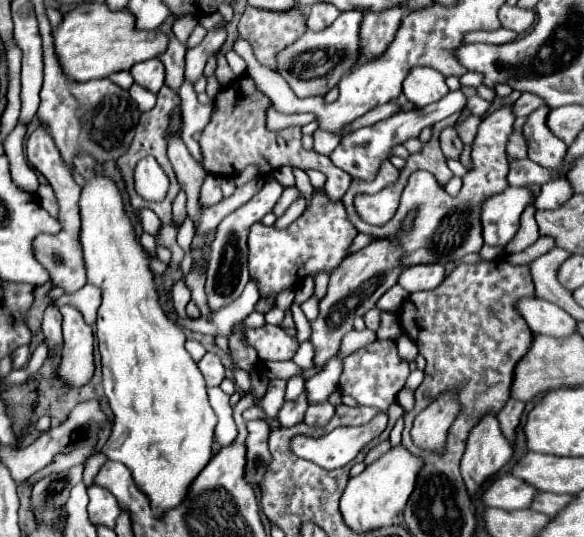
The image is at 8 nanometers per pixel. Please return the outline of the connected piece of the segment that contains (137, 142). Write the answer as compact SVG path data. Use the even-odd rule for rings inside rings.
M162 86L160 92L158 92L156 96L158 96L156 106L154 106L150 112L144 112L144 114L140 116L140 122L138 122L138 126L136 126L136 134L134 134L134 140L132 140L128 152L126 152L124 156L120 156L120 160L116 160L116 166L118 166L118 170L120 170L120 176L122 176L124 184L126 184L126 192L128 192L128 196L130 196L130 204L132 204L132 208L136 208L136 210L150 208L150 210L162 220L162 224L172 224L172 200L174 200L176 194L178 194L178 180L176 180L176 176L174 176L174 172L172 172L172 166L170 166L170 162L168 162L168 158L166 158L164 130L166 130L166 126L168 126L168 122L170 122L170 112L172 112L174 106L180 102L180 98L178 98L168 86ZM144 156L154 156L154 158L158 160L158 164L162 166L162 170L170 176L170 190L168 190L168 196L166 196L166 200L160 202L160 204L144 202L144 200L134 192L134 186L132 186L132 172L134 172L136 162L138 162L140 158L144 158Z

